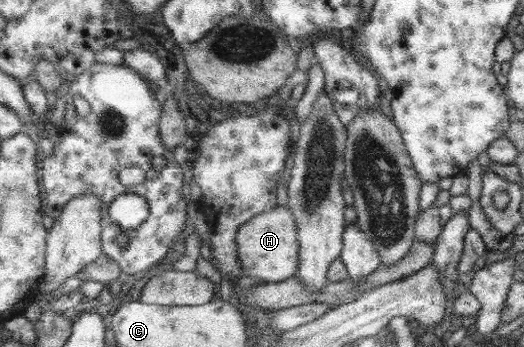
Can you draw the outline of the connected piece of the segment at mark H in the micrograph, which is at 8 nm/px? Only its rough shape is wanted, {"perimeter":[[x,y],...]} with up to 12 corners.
{"perimeter":[[287,205],[240,227],[244,275],[292,279],[301,259]]}

